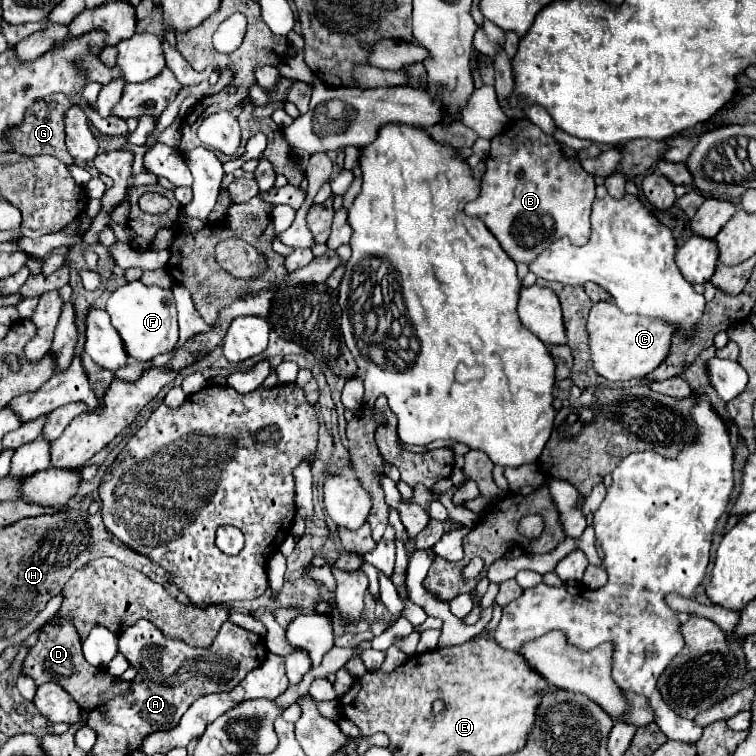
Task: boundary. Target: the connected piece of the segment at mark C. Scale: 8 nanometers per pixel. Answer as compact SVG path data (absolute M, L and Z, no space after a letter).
M597 302L587 320L589 330L589 346L591 346L591 358L593 368L597 374L619 382L619 380L631 380L651 374L659 364L669 356L671 338L675 334L675 326L667 324L663 320L655 318L643 318L643 316L631 316L619 312L613 302Z

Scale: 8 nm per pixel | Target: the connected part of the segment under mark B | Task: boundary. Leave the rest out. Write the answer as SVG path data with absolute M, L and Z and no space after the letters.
M527 118L515 120L515 124L495 136L491 140L491 150L487 156L487 170L481 178L481 194L465 206L467 216L479 218L485 222L485 226L491 230L491 234L497 236L503 250L515 260L525 262L535 260L543 248L553 244L555 240L567 236L575 246L581 246L591 236L591 204L595 200L595 180L589 172L583 170L579 158L565 156L561 144L547 136L541 128L535 128Z

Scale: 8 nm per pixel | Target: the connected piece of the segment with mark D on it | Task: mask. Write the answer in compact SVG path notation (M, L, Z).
M71 618L59 620L59 624L47 622L39 630L39 640L29 650L23 662L23 672L31 676L37 682L37 686L43 682L61 684L85 712L95 710L101 702L107 702L115 696L127 696L131 692L131 680L121 680L117 676L107 674L105 668L95 668L87 664L87 660L81 654L81 640L75 624L71 624Z

